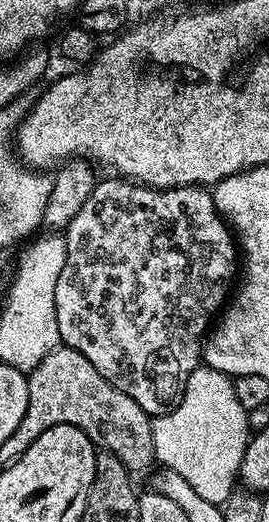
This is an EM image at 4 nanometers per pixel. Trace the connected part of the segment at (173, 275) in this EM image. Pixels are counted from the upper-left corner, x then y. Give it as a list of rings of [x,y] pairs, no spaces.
[[[110,176],[107,182],[99,181],[95,185],[92,196],[84,200],[84,208],[76,212],[76,216],[66,227],[64,237],[68,244],[68,260],[64,260],[64,268],[60,268],[60,280],[56,280],[56,324],[60,328],[62,342],[85,356],[88,364],[92,364],[92,368],[96,368],[96,372],[100,372],[104,380],[108,380],[120,392],[124,392],[124,396],[132,396],[132,400],[136,400],[136,404],[140,404],[140,408],[144,408],[146,414],[151,416],[166,414],[178,405],[182,393],[186,391],[188,376],[202,362],[204,335],[211,329],[219,311],[227,305],[228,295],[236,282],[236,267],[240,262],[236,238],[231,227],[214,207],[213,193],[200,186],[153,190],[150,186],[141,185],[134,180]]]

